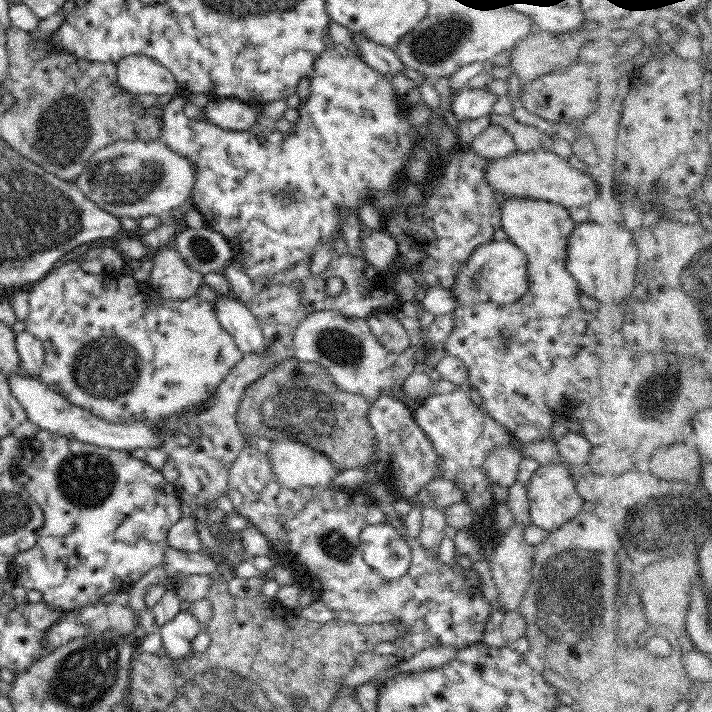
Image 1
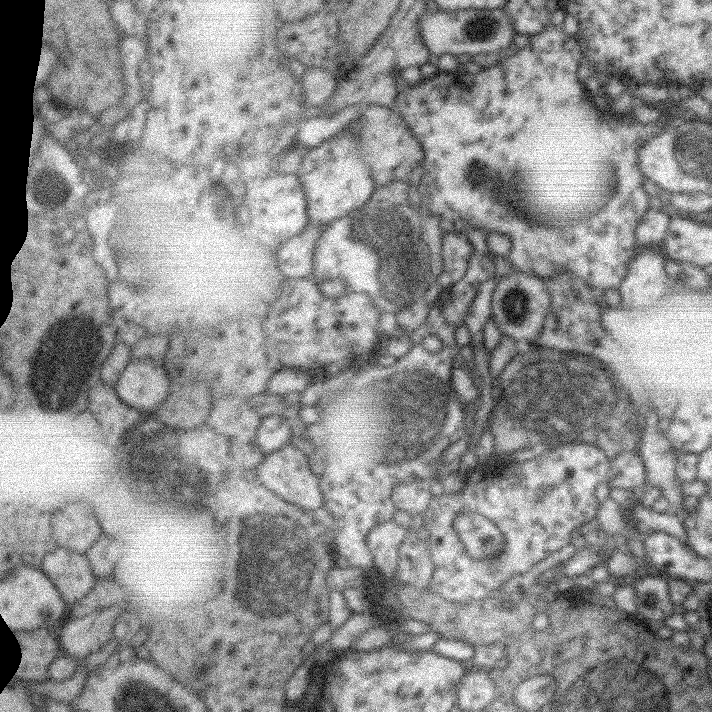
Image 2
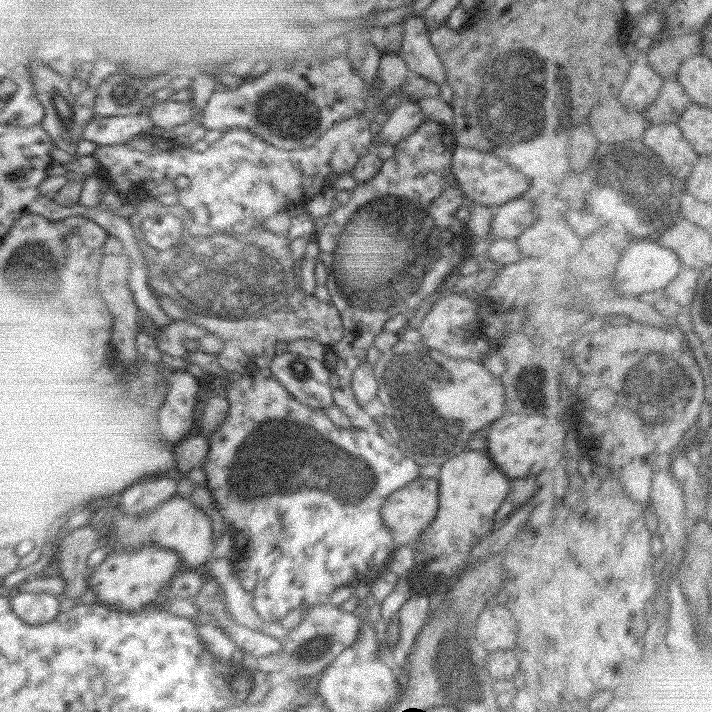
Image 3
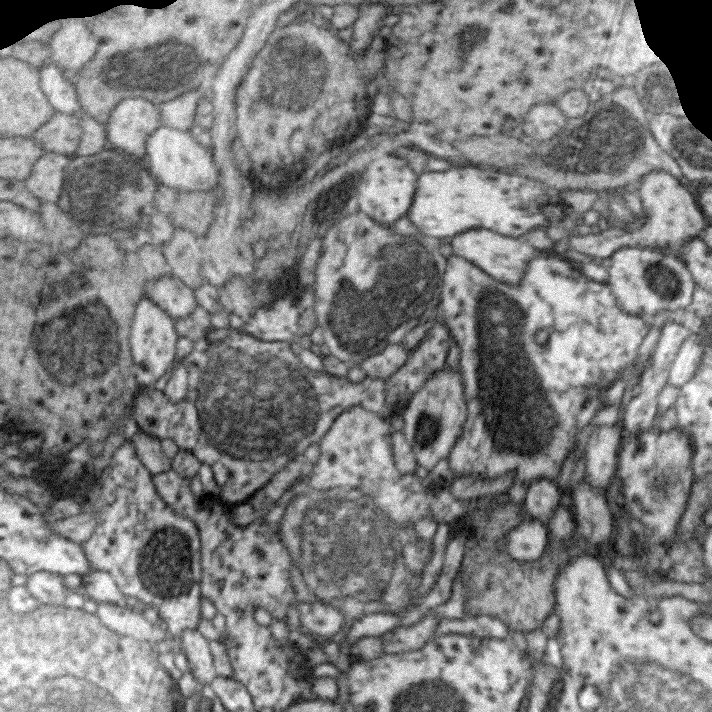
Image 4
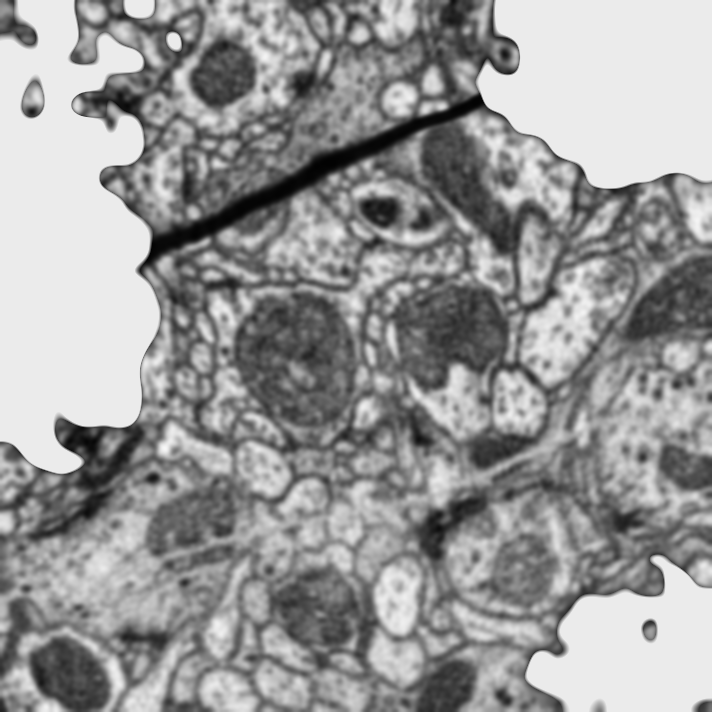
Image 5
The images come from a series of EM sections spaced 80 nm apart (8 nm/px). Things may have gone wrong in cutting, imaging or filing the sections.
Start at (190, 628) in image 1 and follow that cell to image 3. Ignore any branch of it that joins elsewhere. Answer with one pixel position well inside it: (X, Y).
(120, 95)

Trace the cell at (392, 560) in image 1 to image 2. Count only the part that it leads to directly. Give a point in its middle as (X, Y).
(483, 541)

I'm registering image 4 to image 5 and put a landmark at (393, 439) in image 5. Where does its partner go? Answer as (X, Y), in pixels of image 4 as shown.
(270, 293)

